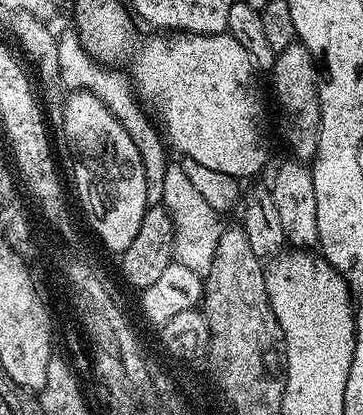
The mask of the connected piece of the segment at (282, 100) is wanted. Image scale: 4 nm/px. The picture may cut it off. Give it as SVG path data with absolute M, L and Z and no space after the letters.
M295 41L288 48L277 51L274 55L274 66L268 71L268 78L274 85L274 98L282 109L282 138L298 160L313 159L318 147L318 125L320 108L318 107L319 75L316 63L301 42Z

